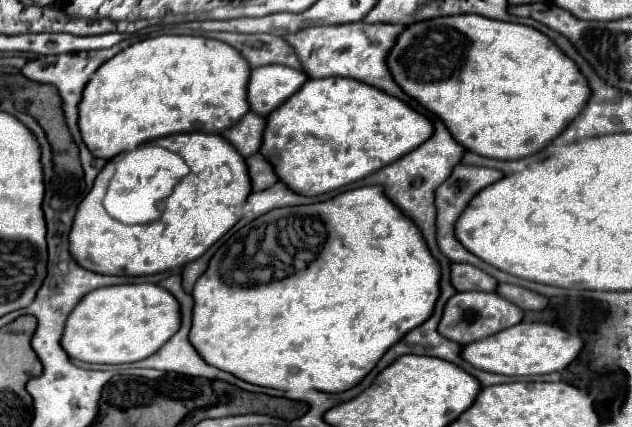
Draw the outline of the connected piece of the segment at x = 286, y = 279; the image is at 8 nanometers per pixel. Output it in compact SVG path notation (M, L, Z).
M363 186L341 192L325 202L309 206L291 206L271 210L251 224L237 230L225 244L217 248L209 260L209 268L193 286L193 322L189 332L189 342L197 354L211 366L229 372L249 384L277 388L277 390L319 390L327 394L337 394L359 384L379 362L379 358L397 344L409 330L421 326L433 312L435 300L439 298L439 266L435 258L427 252L417 226L409 218L401 218L401 210L381 194L381 186Z

